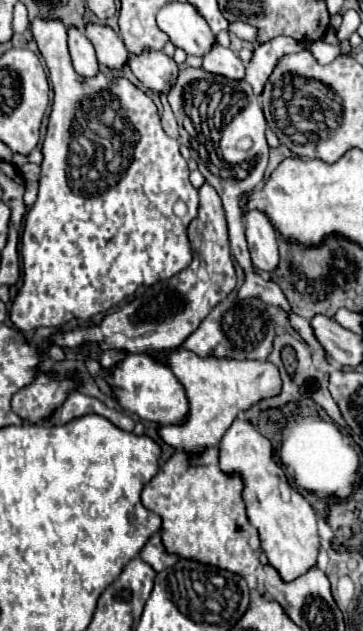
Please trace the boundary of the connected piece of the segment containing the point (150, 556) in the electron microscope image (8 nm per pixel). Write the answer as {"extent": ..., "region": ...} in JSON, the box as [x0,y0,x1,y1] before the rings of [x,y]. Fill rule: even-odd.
{"extent":[139,533,179,571],"region":[[[155,533],[155,535],[145,543],[145,547],[141,549],[141,555],[139,555],[139,557],[141,557],[145,563],[149,563],[155,571],[163,571],[165,567],[171,567],[171,565],[179,559],[177,555],[165,553],[159,533]]]}

